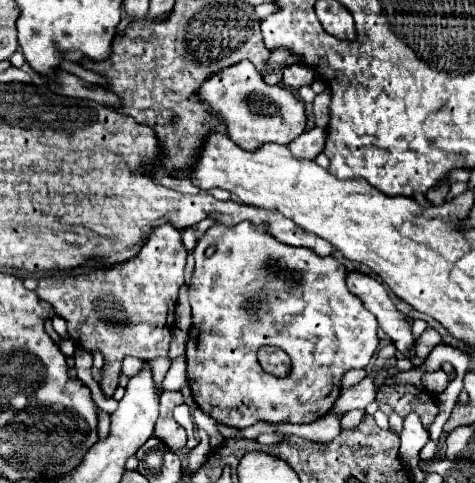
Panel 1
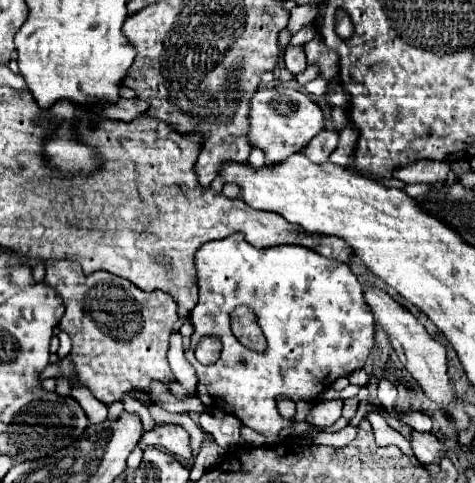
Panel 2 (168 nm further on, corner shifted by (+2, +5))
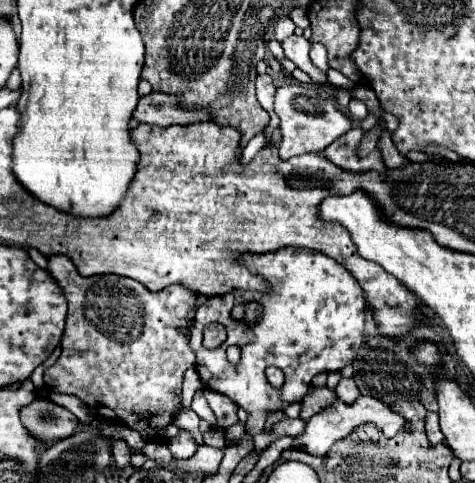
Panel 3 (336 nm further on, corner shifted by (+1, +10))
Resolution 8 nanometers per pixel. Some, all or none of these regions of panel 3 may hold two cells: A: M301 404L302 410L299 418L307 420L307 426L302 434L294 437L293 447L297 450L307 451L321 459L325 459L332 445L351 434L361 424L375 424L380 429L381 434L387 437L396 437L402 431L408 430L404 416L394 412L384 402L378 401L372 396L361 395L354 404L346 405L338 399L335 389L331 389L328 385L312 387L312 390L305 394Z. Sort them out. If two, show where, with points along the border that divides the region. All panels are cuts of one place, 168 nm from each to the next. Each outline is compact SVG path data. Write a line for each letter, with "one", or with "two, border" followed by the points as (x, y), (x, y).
A: two, border (339, 399), (333, 404), (317, 411), (307, 421)

